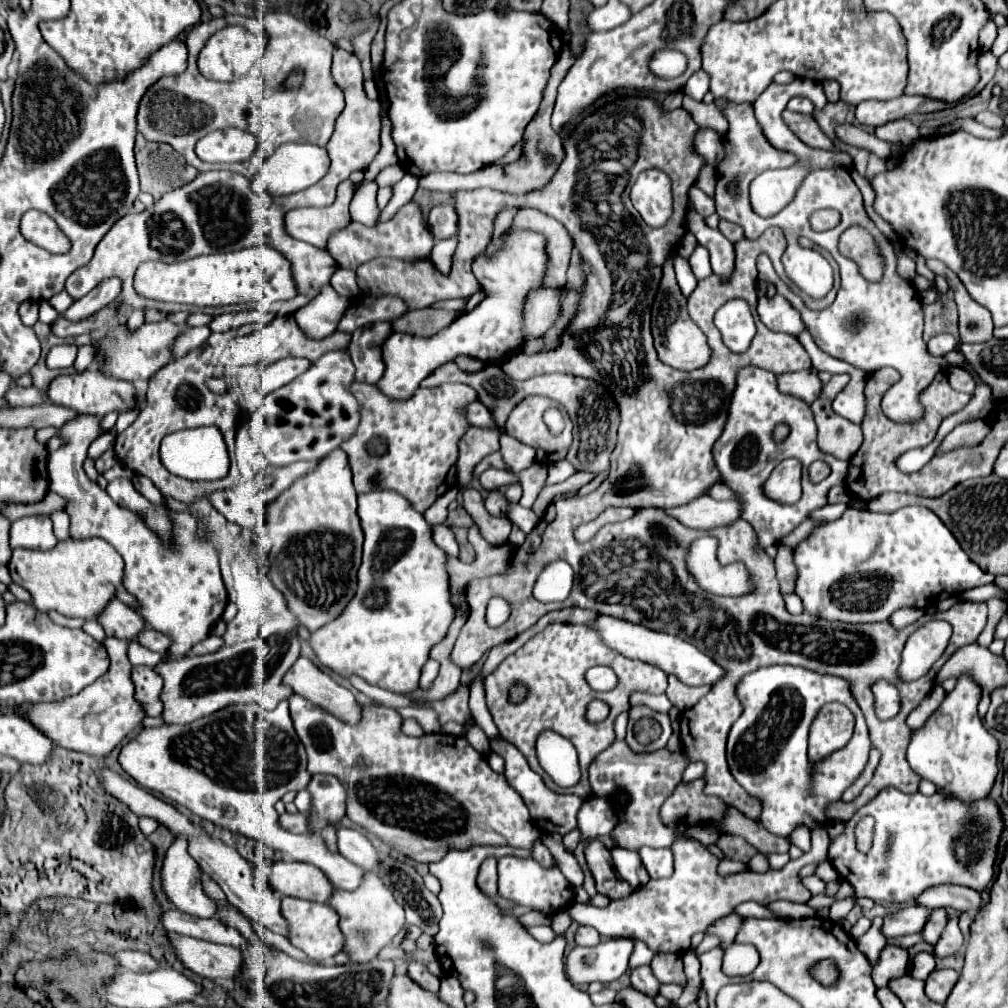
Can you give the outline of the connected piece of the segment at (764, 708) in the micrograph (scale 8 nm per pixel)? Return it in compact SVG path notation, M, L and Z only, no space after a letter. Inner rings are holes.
M770 666L744 676L736 692L744 712L728 734L728 766L736 782L748 794L762 798L760 821L764 828L770 834L788 836L800 824L806 824L808 828L822 826L826 822L826 806L840 800L842 792L858 778L872 748L862 710L852 700L846 680L822 676L806 668ZM832 700L838 700L852 710L856 718L854 736L842 750L820 764L810 766L806 758L808 728L818 714L818 708Z

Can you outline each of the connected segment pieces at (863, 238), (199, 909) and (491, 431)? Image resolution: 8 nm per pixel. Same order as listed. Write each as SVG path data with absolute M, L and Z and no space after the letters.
M860 226L848 228L840 236L840 254L854 260L866 280L878 282L882 278L882 260L876 252L874 238Z
M176 838L166 850L160 870L162 890L180 912L210 918L216 912L216 904L204 896L198 872L198 864L186 852L186 840Z
M470 426L466 434L460 438L460 458L458 458L458 484L464 486L472 480L474 466L486 458L488 454L496 452L500 432L496 428L478 428Z

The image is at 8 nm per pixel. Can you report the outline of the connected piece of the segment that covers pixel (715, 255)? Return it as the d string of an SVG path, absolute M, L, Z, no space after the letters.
M688 208L690 220L688 220L688 230L694 232L696 240L700 246L704 246L710 252L710 264L712 272L726 282L734 270L734 244L720 232L712 230L704 224L704 218L698 216L692 208Z

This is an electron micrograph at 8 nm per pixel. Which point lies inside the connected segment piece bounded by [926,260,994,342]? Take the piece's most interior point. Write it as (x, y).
(975, 323)

